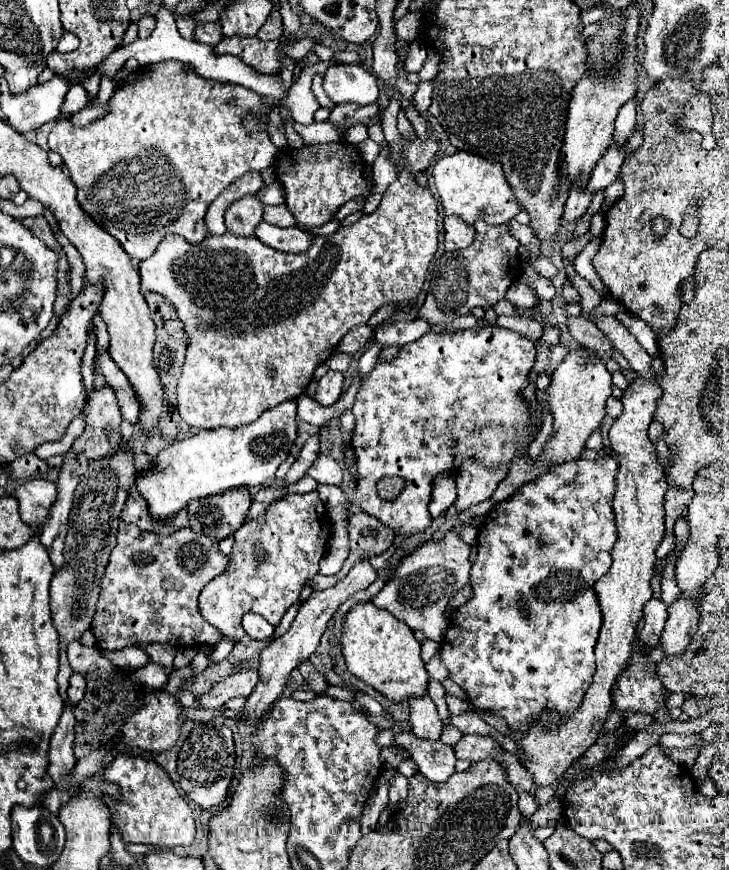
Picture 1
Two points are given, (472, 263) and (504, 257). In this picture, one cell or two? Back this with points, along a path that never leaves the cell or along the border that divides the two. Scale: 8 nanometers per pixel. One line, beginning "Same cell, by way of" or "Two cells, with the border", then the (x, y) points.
Same cell, by way of (489, 261)

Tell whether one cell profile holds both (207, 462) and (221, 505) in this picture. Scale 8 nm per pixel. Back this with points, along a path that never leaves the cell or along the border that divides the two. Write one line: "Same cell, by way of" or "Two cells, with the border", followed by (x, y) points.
Two cells, with the border (186, 510), (187, 507), (194, 500), (208, 499), (210, 496), (224, 495), (224, 492), (235, 491), (236, 488), (248, 489)

